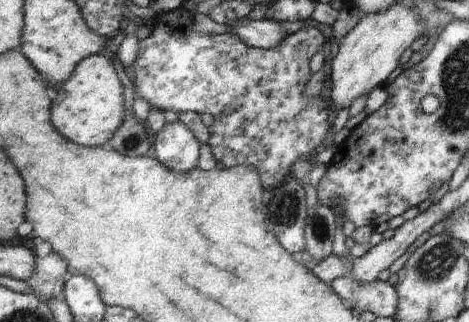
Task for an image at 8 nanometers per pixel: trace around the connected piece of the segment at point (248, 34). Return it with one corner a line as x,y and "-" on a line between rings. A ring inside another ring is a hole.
244,17
238,21
231,22
230,33
238,35
253,47
275,48
288,36
283,26
277,24
276,20
267,18
252,20

